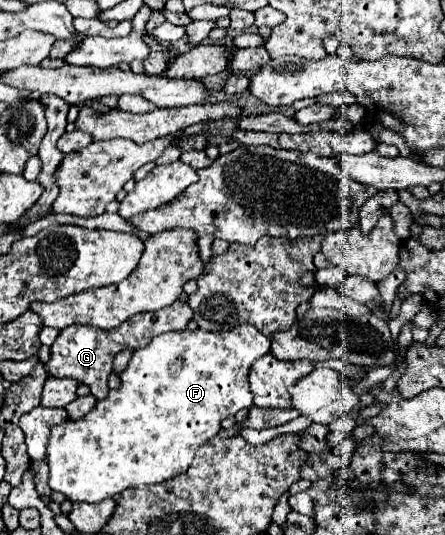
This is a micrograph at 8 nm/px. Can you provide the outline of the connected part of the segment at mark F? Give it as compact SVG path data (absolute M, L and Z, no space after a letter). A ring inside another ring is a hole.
M240 324L228 332L204 332L204 330L170 330L162 336L152 338L152 342L144 348L138 348L132 352L132 358L128 362L128 366L120 372L120 388L110 390L108 398L98 400L96 406L82 418L78 420L66 420L64 424L52 426L50 430L50 438L48 438L48 448L46 448L46 464L50 468L50 478L48 478L48 486L54 492L60 492L66 496L66 500L70 502L100 502L104 498L114 498L116 494L124 492L126 488L138 488L138 486L150 486L150 484L158 484L164 482L168 478L174 478L178 474L184 474L194 458L194 452L198 450L198 446L202 446L204 442L208 442L210 438L214 438L220 430L220 422L228 416L234 416L238 410L242 408L250 408L252 406L252 392L250 392L250 384L248 384L248 372L254 360L258 360L260 356L270 352L270 340L258 332L252 324Z

